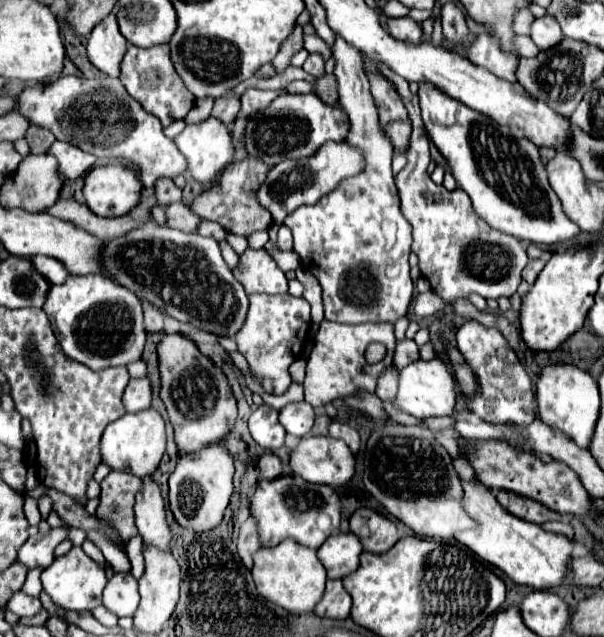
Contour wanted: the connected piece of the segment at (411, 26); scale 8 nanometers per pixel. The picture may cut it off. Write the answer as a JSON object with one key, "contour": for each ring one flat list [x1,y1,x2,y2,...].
{"contour":[[410,16,388,18,388,32,402,42,422,42,422,28]]}

